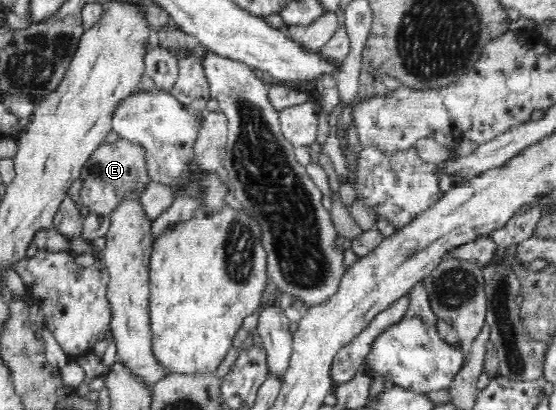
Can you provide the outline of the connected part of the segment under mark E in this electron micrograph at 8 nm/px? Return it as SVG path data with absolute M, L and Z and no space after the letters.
M122 138L113 143L102 143L84 164L79 176L82 181L80 204L89 213L109 215L121 196L130 188L136 188L140 192L146 188L149 178L145 170L144 153L136 144Z

